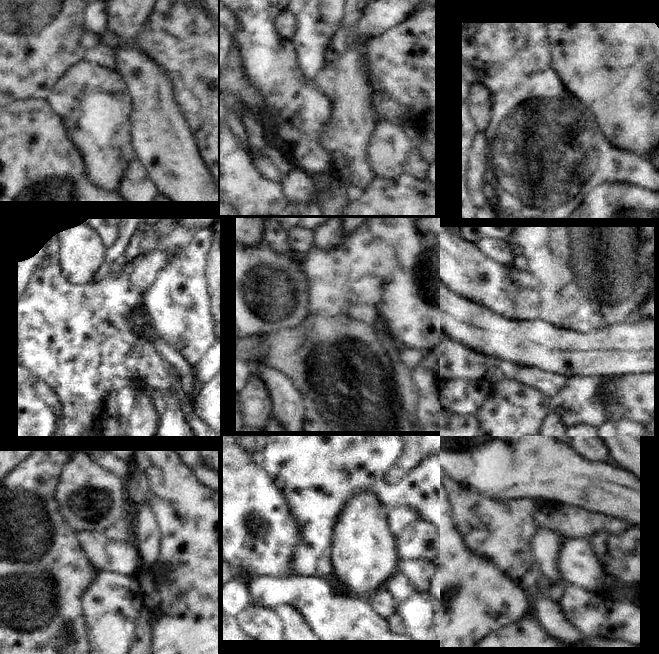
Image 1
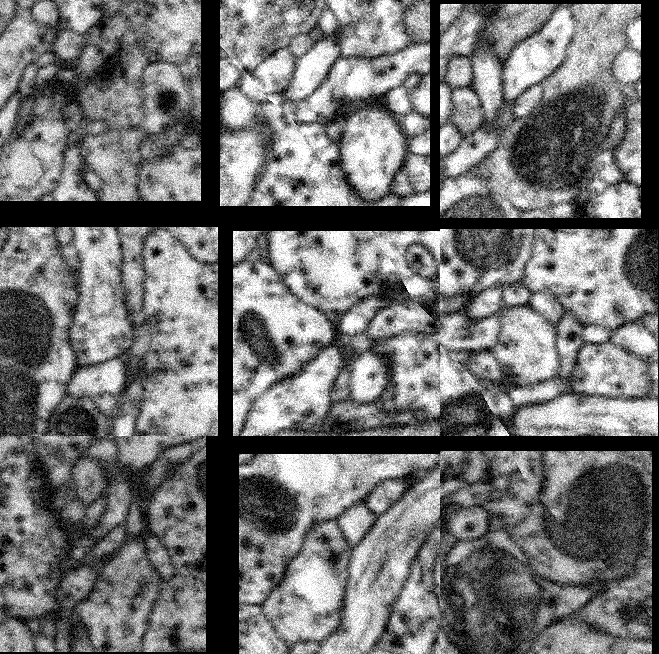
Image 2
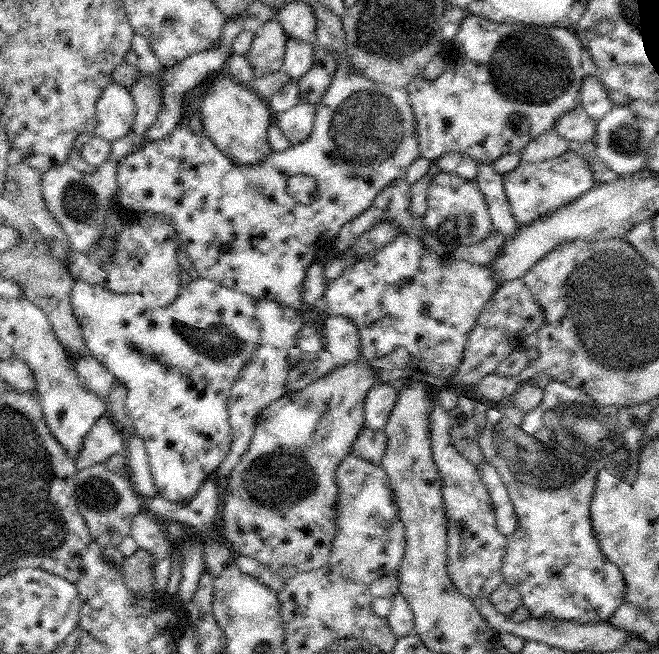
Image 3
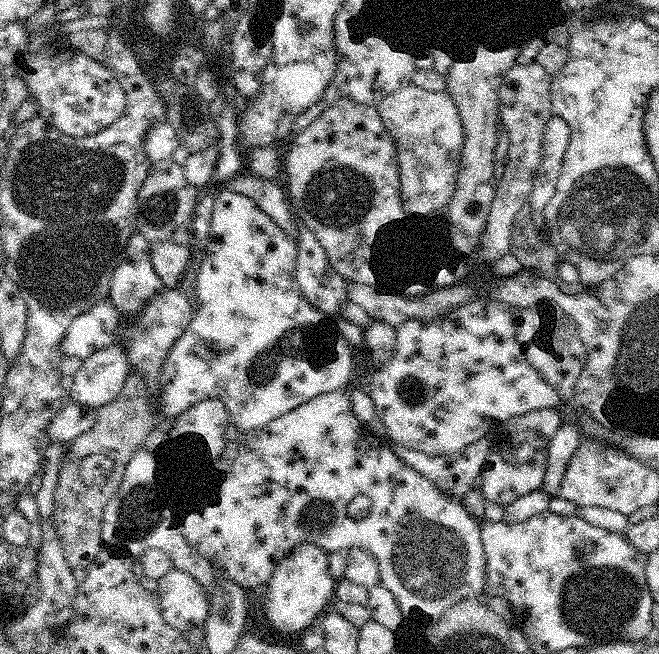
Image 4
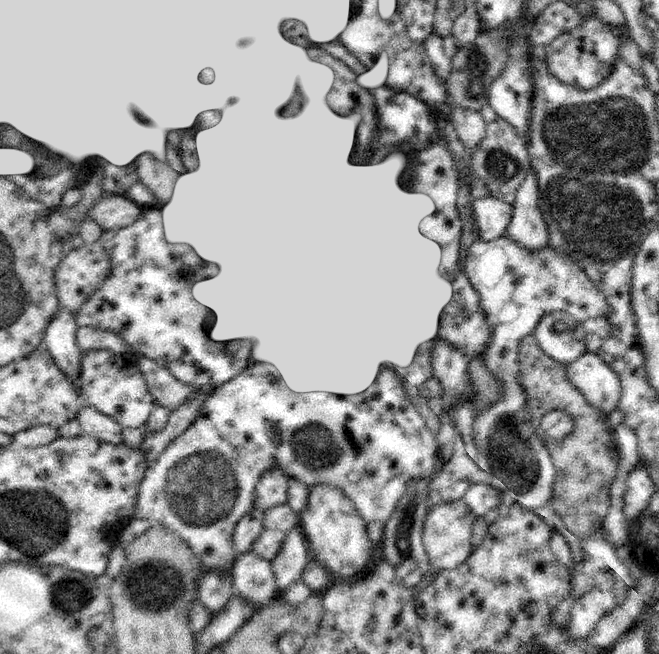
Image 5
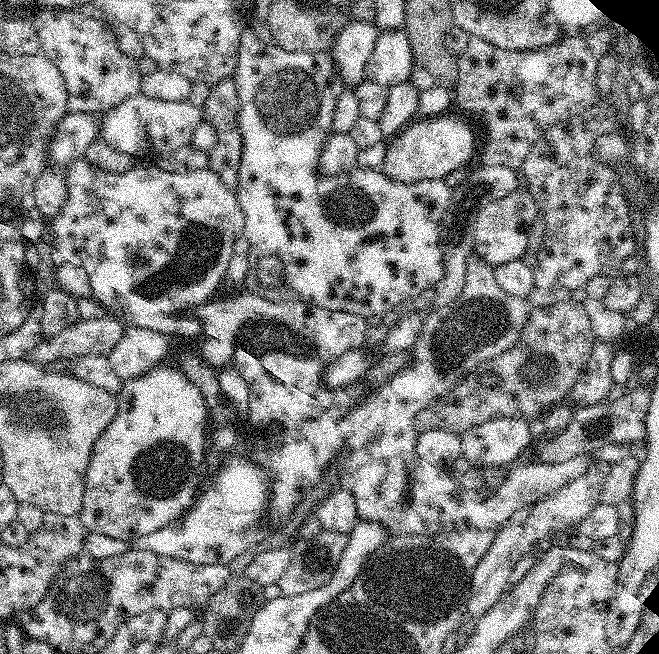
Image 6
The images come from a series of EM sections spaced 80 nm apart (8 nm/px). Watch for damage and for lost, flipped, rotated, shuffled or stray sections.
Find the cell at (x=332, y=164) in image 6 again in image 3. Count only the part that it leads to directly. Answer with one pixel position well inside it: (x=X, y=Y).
(x=298, y=122)

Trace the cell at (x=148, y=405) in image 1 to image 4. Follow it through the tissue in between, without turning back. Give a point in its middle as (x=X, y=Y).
(x=199, y=168)

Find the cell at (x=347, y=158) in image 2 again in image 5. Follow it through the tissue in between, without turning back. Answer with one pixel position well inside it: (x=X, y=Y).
(x=336, y=536)

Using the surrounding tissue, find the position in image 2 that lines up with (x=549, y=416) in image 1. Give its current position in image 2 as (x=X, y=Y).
(x=563, y=349)

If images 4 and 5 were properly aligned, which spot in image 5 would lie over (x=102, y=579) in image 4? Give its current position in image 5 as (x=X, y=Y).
(x=528, y=517)

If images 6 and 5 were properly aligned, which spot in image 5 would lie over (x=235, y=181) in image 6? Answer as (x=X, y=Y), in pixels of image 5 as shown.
(x=211, y=393)

